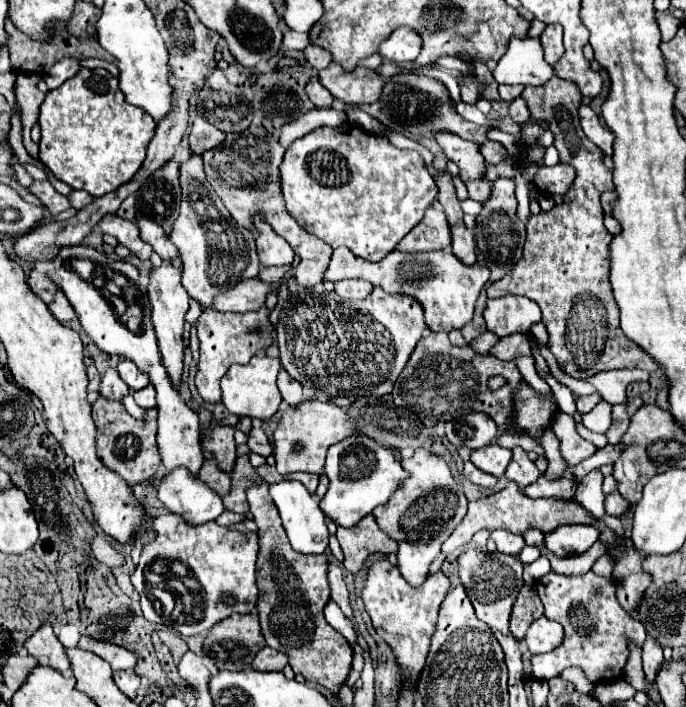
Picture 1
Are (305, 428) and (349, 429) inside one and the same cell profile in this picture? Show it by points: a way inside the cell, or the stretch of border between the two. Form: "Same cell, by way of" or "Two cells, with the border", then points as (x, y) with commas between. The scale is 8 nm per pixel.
Same cell, by way of (327, 430)

